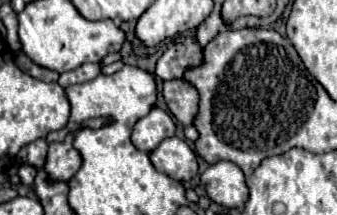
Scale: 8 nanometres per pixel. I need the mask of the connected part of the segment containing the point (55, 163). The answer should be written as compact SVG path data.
M69 133L64 141L49 144L45 172L55 182L67 182L81 168L81 156L73 148L73 140L74 134Z

